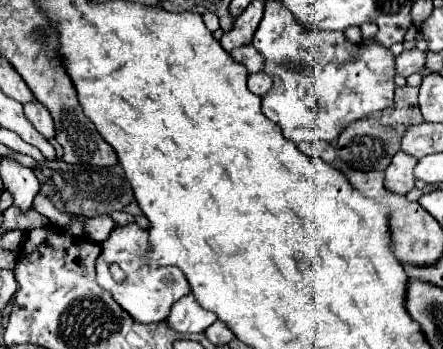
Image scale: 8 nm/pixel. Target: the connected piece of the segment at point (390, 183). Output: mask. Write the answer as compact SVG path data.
M397 152L389 168L385 170L385 188L397 194L407 194L415 186L415 176L413 176L415 164L417 164L417 158L405 152Z

